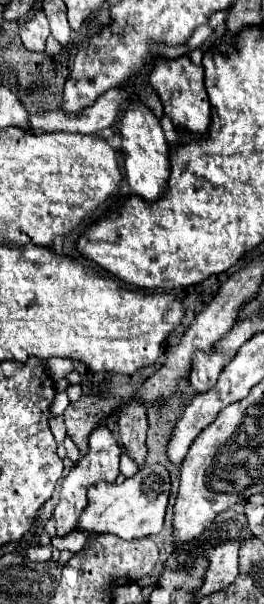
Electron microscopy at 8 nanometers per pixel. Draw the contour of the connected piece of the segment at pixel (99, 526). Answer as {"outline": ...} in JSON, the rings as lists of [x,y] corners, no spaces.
{"outline":[[[144,465],[134,477],[124,483],[94,483],[88,489],[88,505],[78,519],[78,531],[86,533],[110,533],[124,541],[156,535],[164,525],[164,513],[168,507],[170,477],[164,465]]]}

